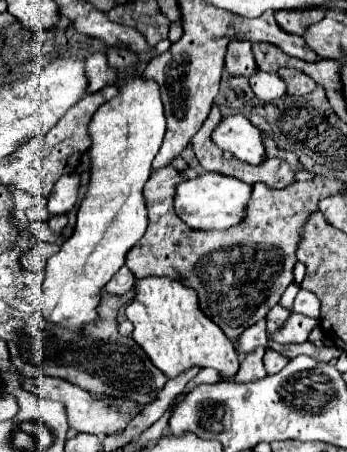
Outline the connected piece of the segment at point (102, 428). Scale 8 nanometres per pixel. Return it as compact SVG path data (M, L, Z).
M41 377L41 379L25 379L23 381L23 389L37 393L39 397L45 399L53 399L53 401L61 401L67 409L67 417L69 417L69 425L81 433L89 433L89 435L115 435L121 433L127 425L127 419L123 415L119 415L117 411L113 411L105 399L99 399L95 395L91 395L89 391L83 391L81 387L65 381L65 379L57 379L57 377Z

